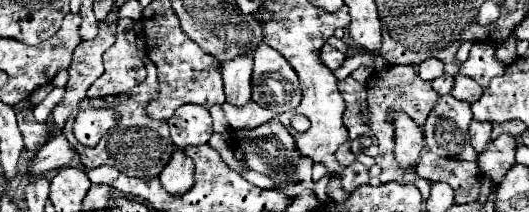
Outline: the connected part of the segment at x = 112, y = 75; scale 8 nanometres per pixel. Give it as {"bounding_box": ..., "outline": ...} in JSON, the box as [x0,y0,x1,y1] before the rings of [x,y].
{"bounding_box":[87,18,147,98],"outline":[[[121,18],[117,22],[115,44],[103,54],[105,72],[91,84],[91,88],[87,90],[87,98],[125,94],[147,76],[145,64],[137,54],[133,24],[135,22],[131,18]]]}

